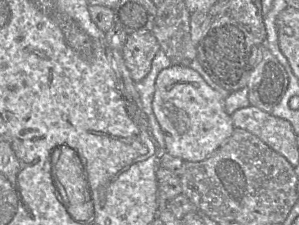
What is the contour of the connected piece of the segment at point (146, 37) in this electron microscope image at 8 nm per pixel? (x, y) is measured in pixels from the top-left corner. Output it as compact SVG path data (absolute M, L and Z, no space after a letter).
M151 31L127 36L122 55L134 82L147 76L159 49L160 45Z

